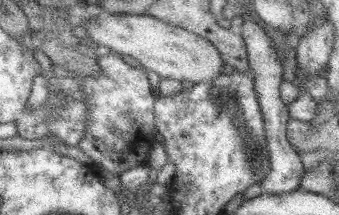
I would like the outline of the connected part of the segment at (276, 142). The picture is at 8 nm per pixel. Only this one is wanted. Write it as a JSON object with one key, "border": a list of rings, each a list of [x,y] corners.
{"border":[[[242,17],[242,19],[240,38],[245,44],[248,66],[251,66],[251,71],[255,75],[253,76],[255,97],[257,97],[259,109],[261,110],[266,149],[270,162],[269,172],[261,181],[261,189],[265,194],[287,194],[300,188],[301,177],[305,170],[301,165],[301,161],[299,161],[299,154],[288,143],[288,138],[286,137],[286,123],[289,117],[285,106],[283,106],[283,101],[279,98],[282,66],[277,60],[277,56],[275,56],[274,44],[267,33],[263,31],[263,28],[249,17]]]}

